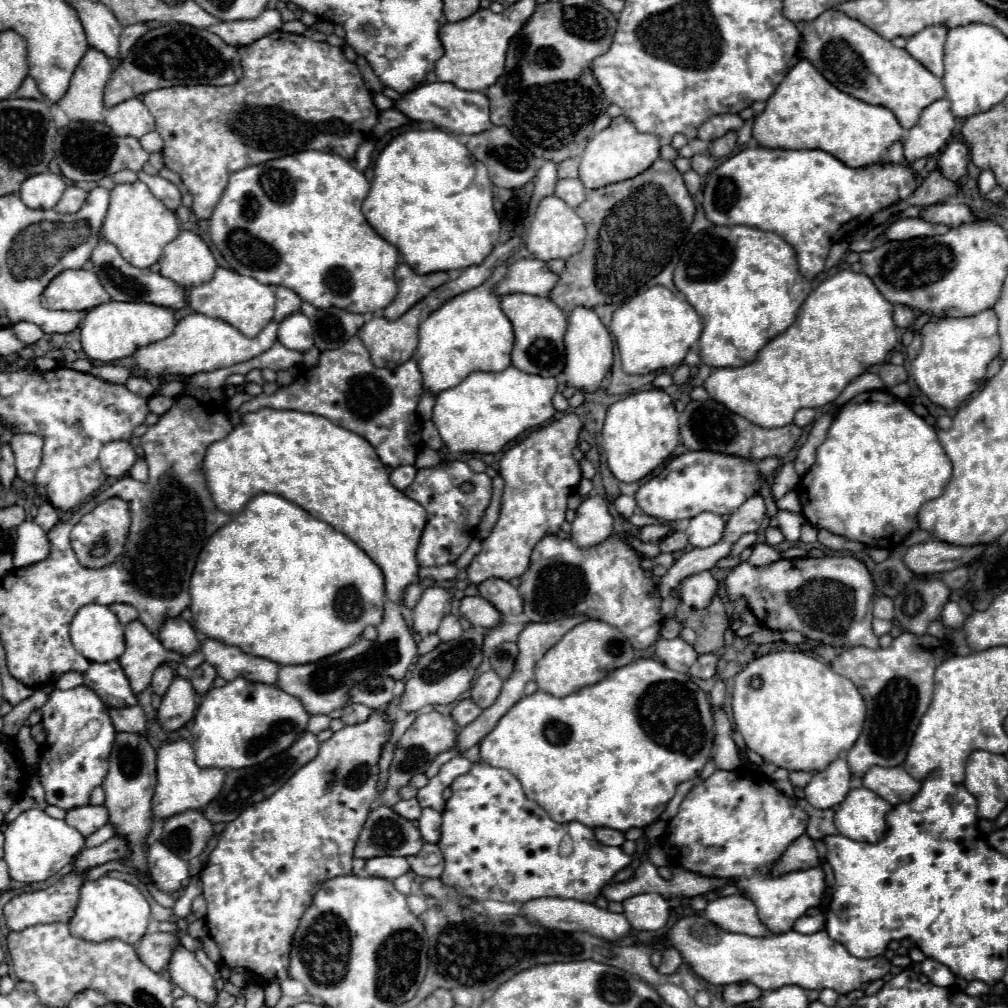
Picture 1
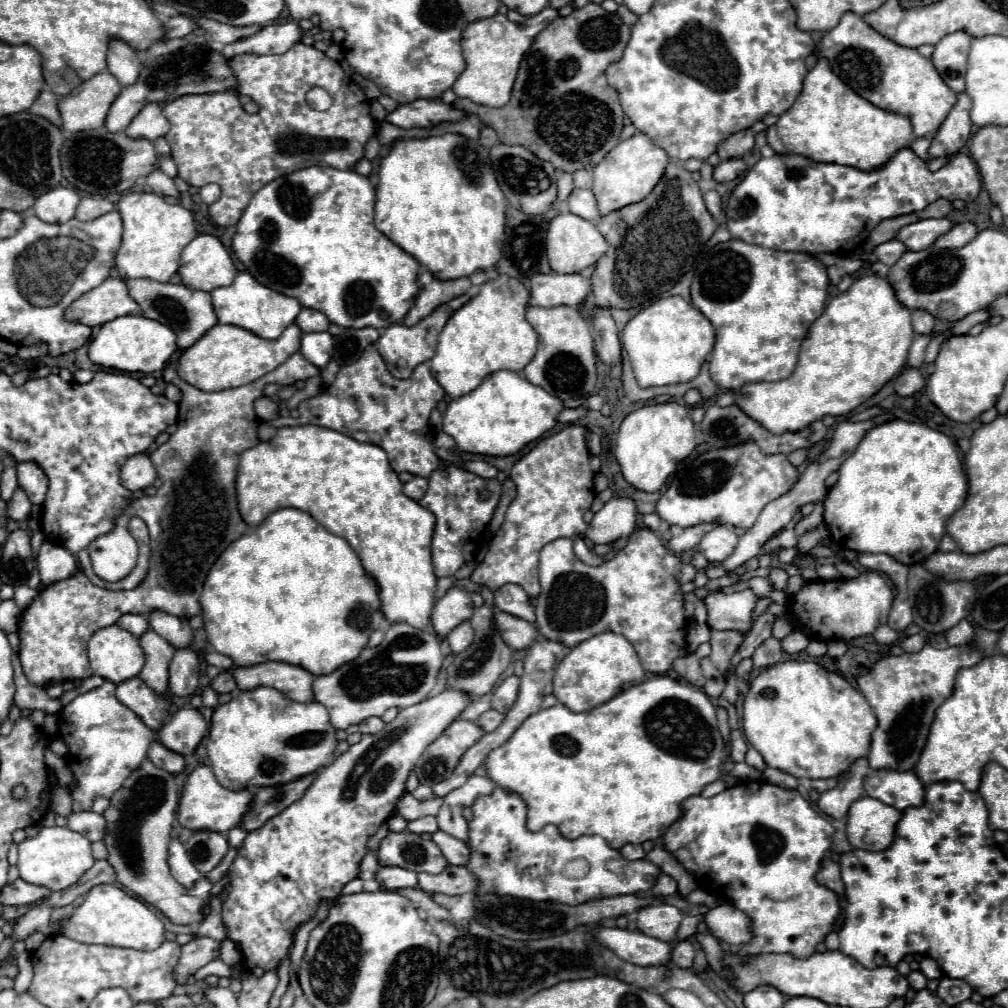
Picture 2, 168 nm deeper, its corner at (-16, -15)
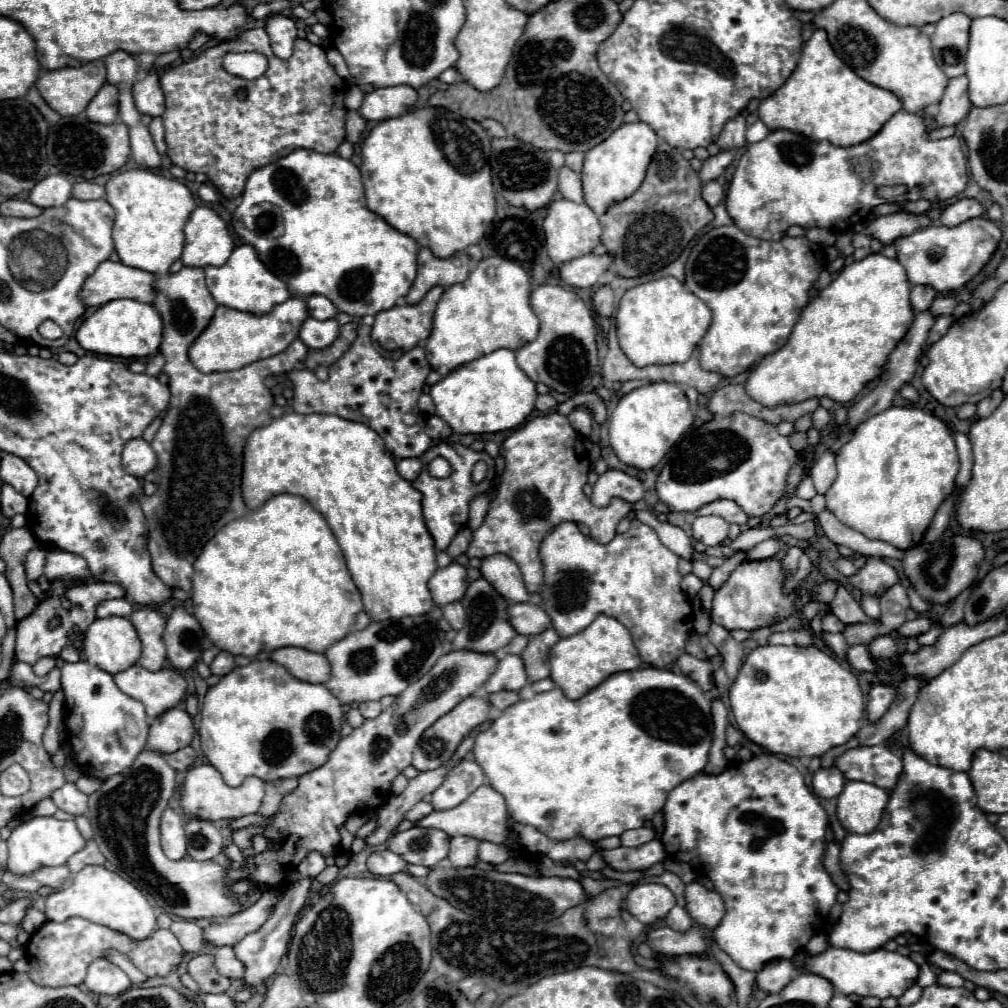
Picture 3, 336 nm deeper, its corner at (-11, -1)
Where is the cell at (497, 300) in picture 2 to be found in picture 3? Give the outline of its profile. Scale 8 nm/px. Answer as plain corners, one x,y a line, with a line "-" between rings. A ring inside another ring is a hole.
487,257
479,261
477,267
469,273
469,277
459,285
447,287
437,303
437,311
433,317
433,333
425,343
429,365
441,377
447,377
447,373
453,373
459,365
465,365
467,361
475,361
475,357
483,357
483,353
493,353
495,349
517,351
525,343
531,343
537,337
539,319
535,317
529,305
529,293
531,293
529,275
515,261
503,257

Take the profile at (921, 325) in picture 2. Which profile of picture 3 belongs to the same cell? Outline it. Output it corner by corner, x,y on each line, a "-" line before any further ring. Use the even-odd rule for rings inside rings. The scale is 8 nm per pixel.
925,285
911,287
911,307
913,307
913,311
915,313
927,311
935,297
937,297
937,293
931,287
925,287

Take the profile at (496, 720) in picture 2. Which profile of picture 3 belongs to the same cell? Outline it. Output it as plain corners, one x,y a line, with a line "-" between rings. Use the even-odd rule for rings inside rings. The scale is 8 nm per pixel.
499,691
499,693
491,693
487,699
489,699
491,707
495,707
495,709
499,709
499,711
505,711
509,705
517,703
521,697
519,697
519,693
511,693
511,691

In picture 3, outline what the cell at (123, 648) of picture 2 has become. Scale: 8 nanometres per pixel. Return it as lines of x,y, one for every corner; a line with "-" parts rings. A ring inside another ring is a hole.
127,617
95,619
85,631
87,663
115,675
137,663
141,641

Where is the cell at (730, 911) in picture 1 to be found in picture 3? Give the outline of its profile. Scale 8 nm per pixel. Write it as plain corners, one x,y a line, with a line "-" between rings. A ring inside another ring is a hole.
689,883
685,889
685,899
685,909
695,923
707,929
715,929
721,923
725,915
725,903
717,891
709,891
699,883

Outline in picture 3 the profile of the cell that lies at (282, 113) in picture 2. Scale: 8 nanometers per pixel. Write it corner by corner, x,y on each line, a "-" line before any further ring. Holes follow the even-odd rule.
249,29
237,35
237,39
229,39
225,43
205,49
205,53
201,53
193,61
167,69
161,75
161,89
167,101
167,109
161,119
165,125
165,143
167,143
169,159
173,161
173,165
183,167
185,171
205,173
209,181
219,189
219,193
227,199
235,199
243,193
245,181
255,169
275,163
279,157
285,157
295,149
335,153
337,147
345,141
347,83
329,65
325,49
319,45
313,45
307,39
297,39
293,55
289,59
279,59
271,51
271,43
265,29
-
229,51
261,53
267,57
269,67
259,79
247,81
241,77
233,77
221,65
223,55
-
241,87
247,91
245,99
237,97
237,89

